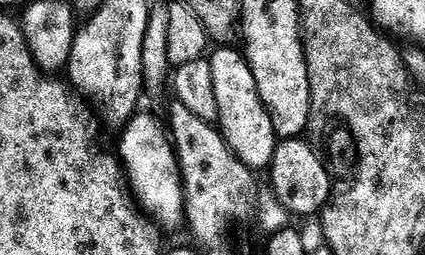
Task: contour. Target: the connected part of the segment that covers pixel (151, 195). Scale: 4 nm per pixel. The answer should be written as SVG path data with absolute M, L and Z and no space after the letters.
M153 114L135 115L121 134L119 154L123 159L128 181L146 211L154 215L166 214L169 218L184 211L185 192L181 183L180 164L162 119L160 122Z

